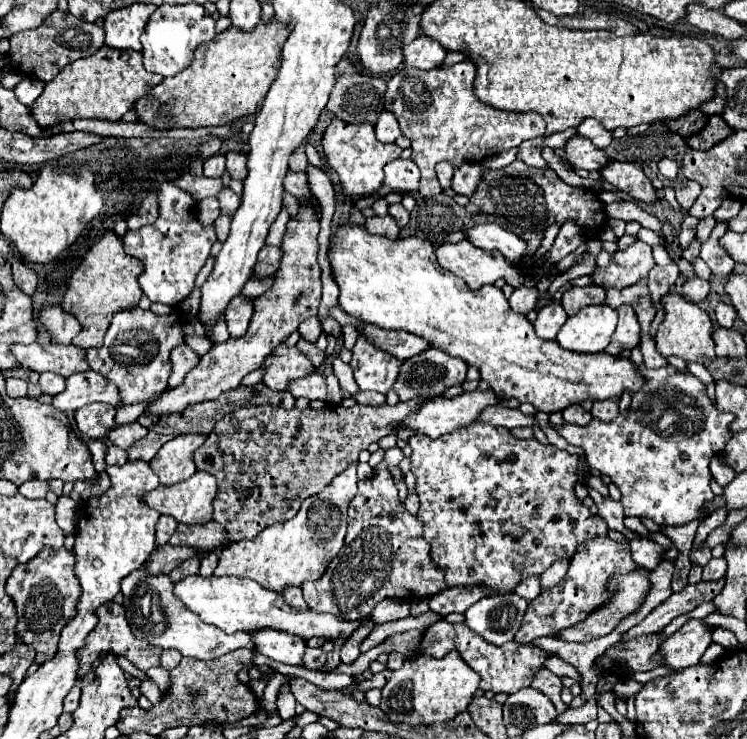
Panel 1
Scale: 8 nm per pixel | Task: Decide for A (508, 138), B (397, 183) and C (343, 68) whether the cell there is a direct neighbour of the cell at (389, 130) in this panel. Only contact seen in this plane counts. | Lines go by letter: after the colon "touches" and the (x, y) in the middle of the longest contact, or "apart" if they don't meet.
A: touches (397, 119)
B: apart
C: touches (379, 115)

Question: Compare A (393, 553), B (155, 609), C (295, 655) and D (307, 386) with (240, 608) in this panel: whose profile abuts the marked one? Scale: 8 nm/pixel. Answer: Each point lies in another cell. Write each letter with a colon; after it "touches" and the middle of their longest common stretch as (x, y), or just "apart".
A: touches (334, 614)
B: touches (201, 619)
C: touches (280, 632)
D: apart

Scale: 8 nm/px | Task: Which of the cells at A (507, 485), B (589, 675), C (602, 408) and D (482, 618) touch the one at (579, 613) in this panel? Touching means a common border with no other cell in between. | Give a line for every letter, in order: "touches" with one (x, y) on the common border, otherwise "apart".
A: touches (586, 539)
B: touches (544, 636)
C: apart
D: touches (521, 623)

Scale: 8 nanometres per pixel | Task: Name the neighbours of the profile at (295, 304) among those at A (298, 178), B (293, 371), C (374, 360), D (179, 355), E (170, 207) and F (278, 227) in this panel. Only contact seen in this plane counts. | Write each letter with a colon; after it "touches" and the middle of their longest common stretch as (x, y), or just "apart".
A: touches (306, 200)
B: touches (270, 351)
C: apart
D: touches (185, 375)
E: apart
F: touches (284, 232)

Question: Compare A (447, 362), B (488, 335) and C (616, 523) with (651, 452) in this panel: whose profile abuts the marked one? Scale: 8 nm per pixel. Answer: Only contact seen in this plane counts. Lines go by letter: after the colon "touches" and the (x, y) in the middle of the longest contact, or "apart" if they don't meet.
A: apart
B: touches (642, 379)
C: touches (622, 509)

